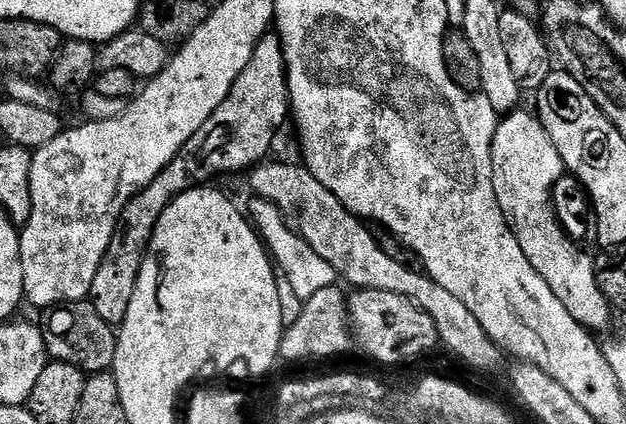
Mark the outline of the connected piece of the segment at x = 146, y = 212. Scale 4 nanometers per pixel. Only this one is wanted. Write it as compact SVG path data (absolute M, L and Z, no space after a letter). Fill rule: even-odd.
M268 33L257 43L241 75L237 75L237 83L233 83L225 103L221 103L221 107L217 107L217 111L213 111L213 115L201 123L201 131L189 139L185 156L172 159L165 171L161 171L161 175L157 175L149 187L129 199L125 211L121 211L115 234L109 243L109 251L105 251L101 267L97 267L89 298L91 305L97 307L97 315L101 315L105 323L113 327L123 324L129 311L129 302L133 300L133 291L137 287L143 256L147 254L157 219L161 219L165 207L169 207L169 203L173 203L173 199L177 199L177 195L185 190L196 188L197 183L210 182L207 181L210 177L219 177L222 173L239 173L242 169L247 171L260 164L268 156L266 153L275 141L275 132L288 117L283 42L278 34Z

